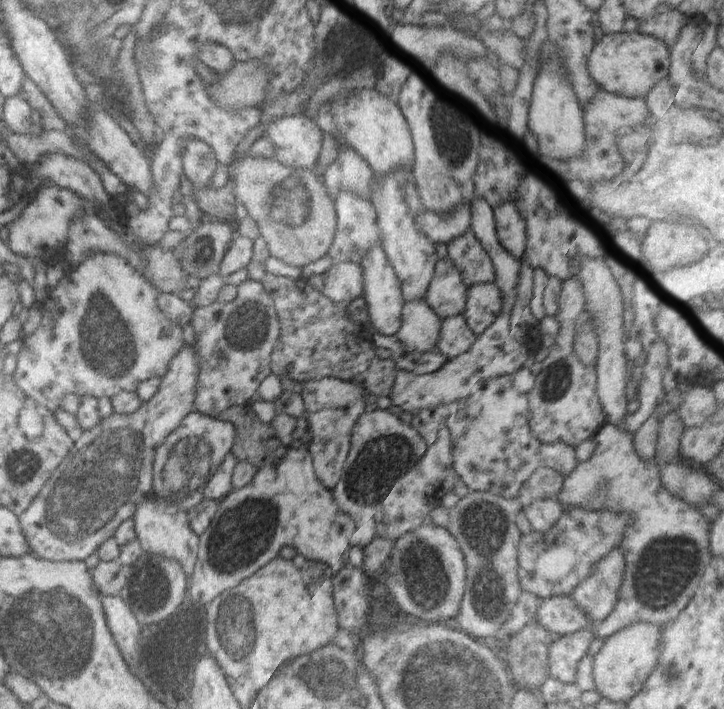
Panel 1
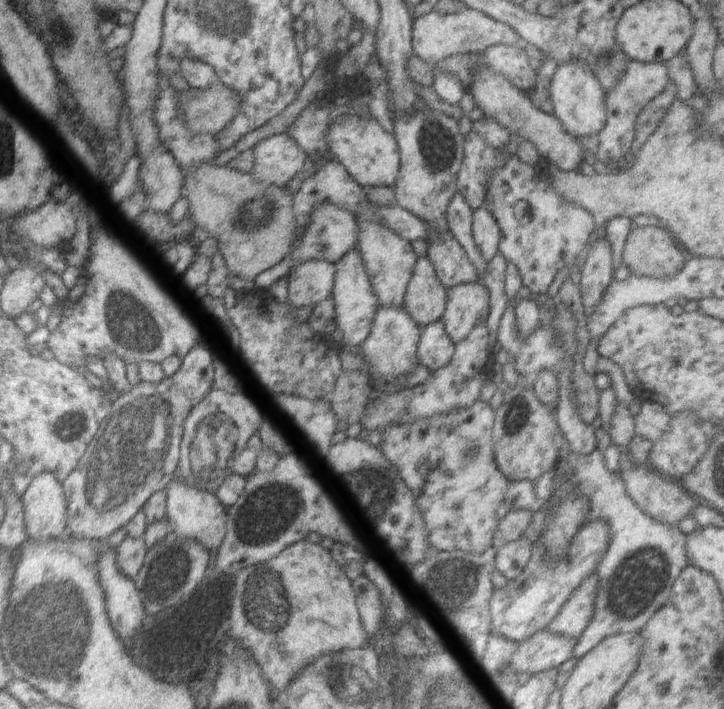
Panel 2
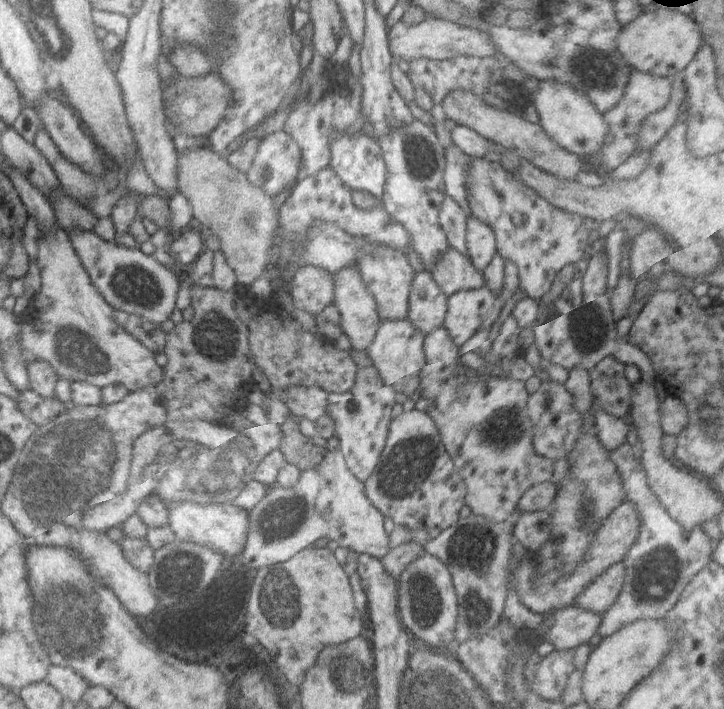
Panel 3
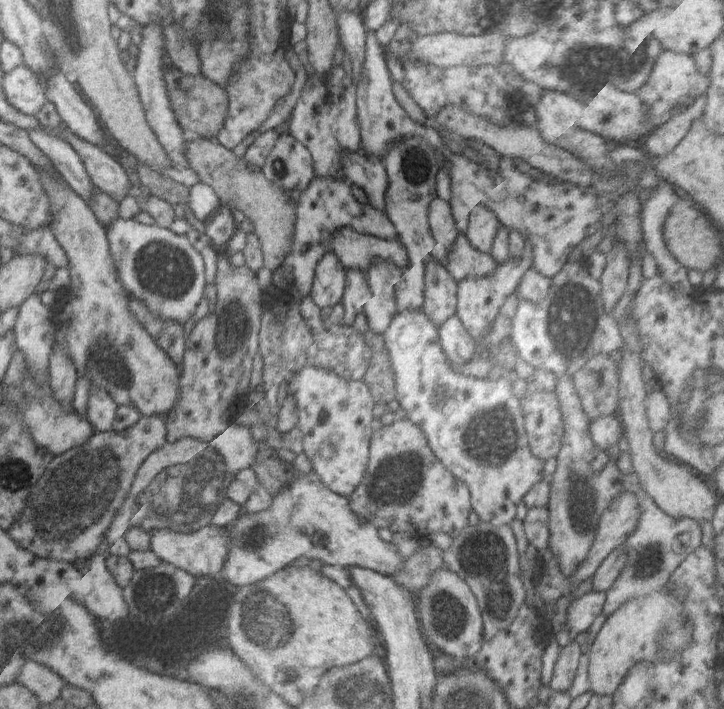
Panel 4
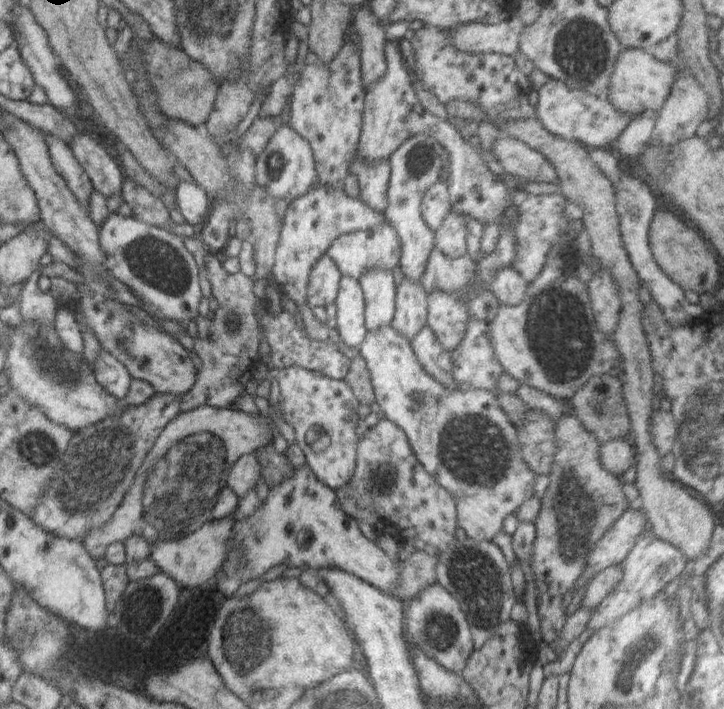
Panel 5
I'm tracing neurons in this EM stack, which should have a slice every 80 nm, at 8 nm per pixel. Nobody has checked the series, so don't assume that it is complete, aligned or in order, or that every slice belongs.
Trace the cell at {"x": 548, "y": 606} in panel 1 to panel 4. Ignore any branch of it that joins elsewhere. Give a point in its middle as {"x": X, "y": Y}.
{"x": 582, "y": 614}

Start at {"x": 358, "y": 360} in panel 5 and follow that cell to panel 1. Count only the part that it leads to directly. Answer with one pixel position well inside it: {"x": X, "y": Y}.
{"x": 381, "y": 375}

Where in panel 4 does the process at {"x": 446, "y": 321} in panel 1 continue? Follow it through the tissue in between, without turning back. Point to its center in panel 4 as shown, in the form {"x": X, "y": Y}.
{"x": 461, "y": 349}

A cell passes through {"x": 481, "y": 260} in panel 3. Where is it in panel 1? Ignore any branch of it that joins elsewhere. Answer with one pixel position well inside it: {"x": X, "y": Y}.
{"x": 512, "y": 228}

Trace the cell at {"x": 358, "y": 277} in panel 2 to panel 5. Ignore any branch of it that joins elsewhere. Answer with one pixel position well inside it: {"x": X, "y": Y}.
{"x": 351, "y": 325}

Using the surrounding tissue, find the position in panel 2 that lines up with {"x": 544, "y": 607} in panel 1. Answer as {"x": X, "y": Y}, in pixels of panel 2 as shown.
{"x": 513, "y": 652}

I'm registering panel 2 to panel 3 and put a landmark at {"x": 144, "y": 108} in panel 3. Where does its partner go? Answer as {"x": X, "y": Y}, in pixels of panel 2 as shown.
{"x": 141, "y": 110}

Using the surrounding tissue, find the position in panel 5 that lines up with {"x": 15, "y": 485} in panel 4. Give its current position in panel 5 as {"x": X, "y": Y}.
{"x": 38, "y": 458}

